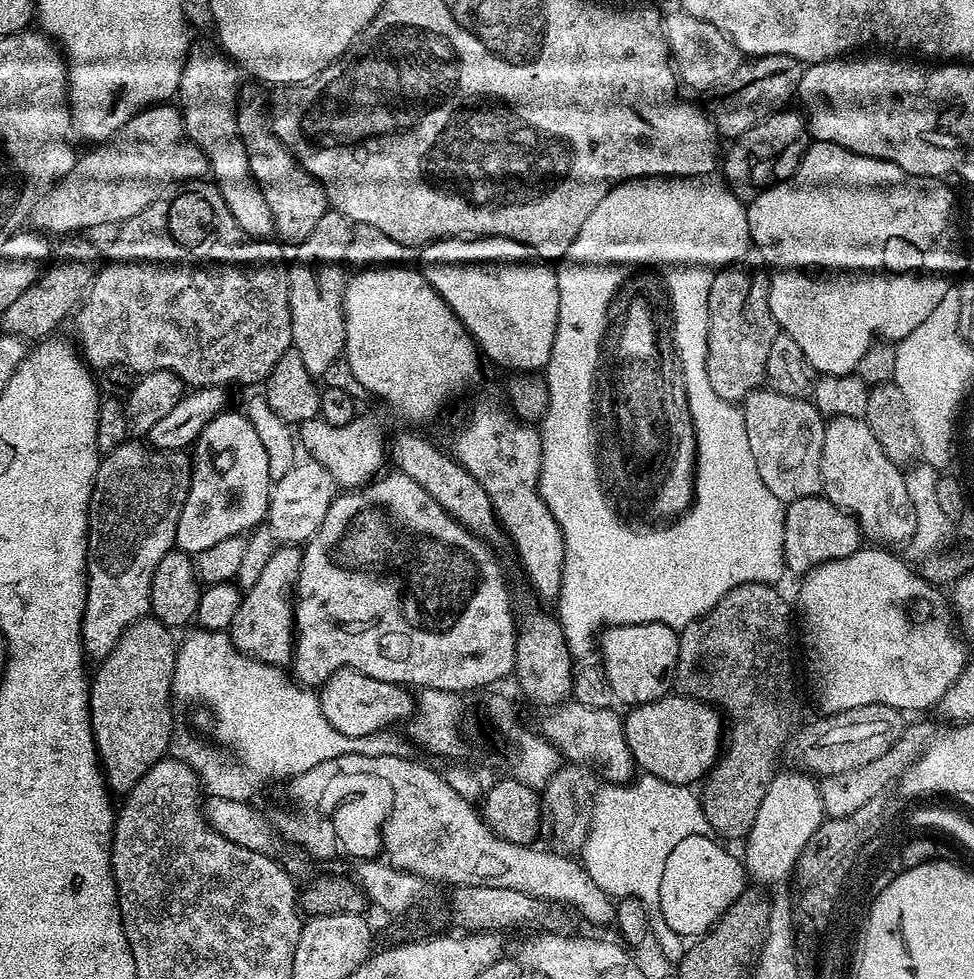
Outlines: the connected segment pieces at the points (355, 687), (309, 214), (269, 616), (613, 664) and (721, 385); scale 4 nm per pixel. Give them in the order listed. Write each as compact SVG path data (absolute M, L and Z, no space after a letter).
M353 668L338 670L325 684L319 685L318 695L322 714L326 714L326 722L347 736L374 734L380 729L391 729L407 720L414 712L414 696L407 687L370 678Z
M248 83L240 90L236 121L240 137L246 146L252 179L262 190L266 206L270 206L270 214L276 227L275 235L281 241L289 240L292 246L299 246L306 238L310 238L314 226L322 222L322 214L329 211L328 196L324 192L324 187L308 173L291 149L276 136L268 109L270 100L267 95L264 97L265 89L259 83Z
M277 547L270 562L266 562L266 567L262 569L258 582L243 593L230 635L237 650L255 660L277 666L287 665L291 661L294 651L294 593L301 555L299 547Z
M619 624L603 629L598 636L598 653L613 697L624 706L635 706L669 695L679 645L677 629L665 624Z
M729 266L719 269L710 286L710 302L708 303L708 353L706 354L706 370L710 374L710 386L714 386L714 394L723 400L733 402L744 401L749 394L765 383L764 371L766 358L769 357L771 343L774 342L778 329L776 320L770 310L768 297L769 277L763 271L747 272L744 266Z

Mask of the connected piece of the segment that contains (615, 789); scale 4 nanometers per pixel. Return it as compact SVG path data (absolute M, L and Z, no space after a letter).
M647 774L637 775L626 784L605 783L603 787L597 790L596 797L592 800L592 821L586 824L586 835L579 849L581 852L578 853L578 859L583 864L586 874L590 874L593 885L605 896L615 898L617 901L634 898L641 903L647 912L651 939L656 939L656 944L666 959L679 962L684 957L686 944L657 911L658 890L661 885L662 870L665 869L670 850L674 849L682 838L690 835L713 835L710 822L706 822L706 814L700 805L700 797L695 791L692 793L691 787L666 782L662 778L654 778Z

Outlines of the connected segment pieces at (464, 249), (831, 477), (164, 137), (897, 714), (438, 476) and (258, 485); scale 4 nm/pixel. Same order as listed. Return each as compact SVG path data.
M501 236L434 240L432 243L424 245L422 255L424 255L424 265L422 265L424 277L428 279L430 286L434 286L434 290L438 290L438 294L450 306L450 310L454 310L454 314L460 319L461 326L472 335L476 347L487 359L489 356L500 368L513 368L516 374L536 374L548 367L548 359L552 356L554 350L554 330L558 330L558 278L556 277L556 268L551 263L530 258L526 246Z
M834 416L825 423L820 473L824 479L823 496L834 502L834 506L838 506L843 512L851 514L856 519L861 533L867 539L868 536L872 539L869 541L880 546L904 546L909 543L915 534L915 514L906 492L905 473L899 465L890 462L886 454L882 454L882 446L878 446L878 438L874 438L867 420L852 416Z
M168 102L145 108L134 118L130 118L126 126L118 129L111 140L87 150L89 152L85 156L83 153L77 159L74 170L70 170L70 174L53 184L28 211L27 223L35 231L41 234L76 234L72 232L80 232L83 228L100 228L103 224L119 226L125 220L134 218L134 214L146 210L150 202L158 202L169 190L209 175L208 157L193 140L188 139L184 130L184 117L179 107Z
M885 704L858 706L819 718L821 720L812 720L805 728L797 727L786 745L786 756L796 763L793 765L816 778L846 774L846 770L858 770L858 766L874 762L874 758L886 754L886 750L898 742L906 727L905 713Z
M400 432L390 440L390 460L399 471L405 472L442 510L446 510L466 530L485 542L492 542L496 535L501 535L502 529L496 518L496 511L492 509L489 499L482 485L467 472L447 451L435 448L424 436L415 436L412 432Z
M243 411L219 412L202 430L191 457L192 481L178 518L175 547L195 554L226 538L244 536L265 523L273 478L268 473L266 449Z

